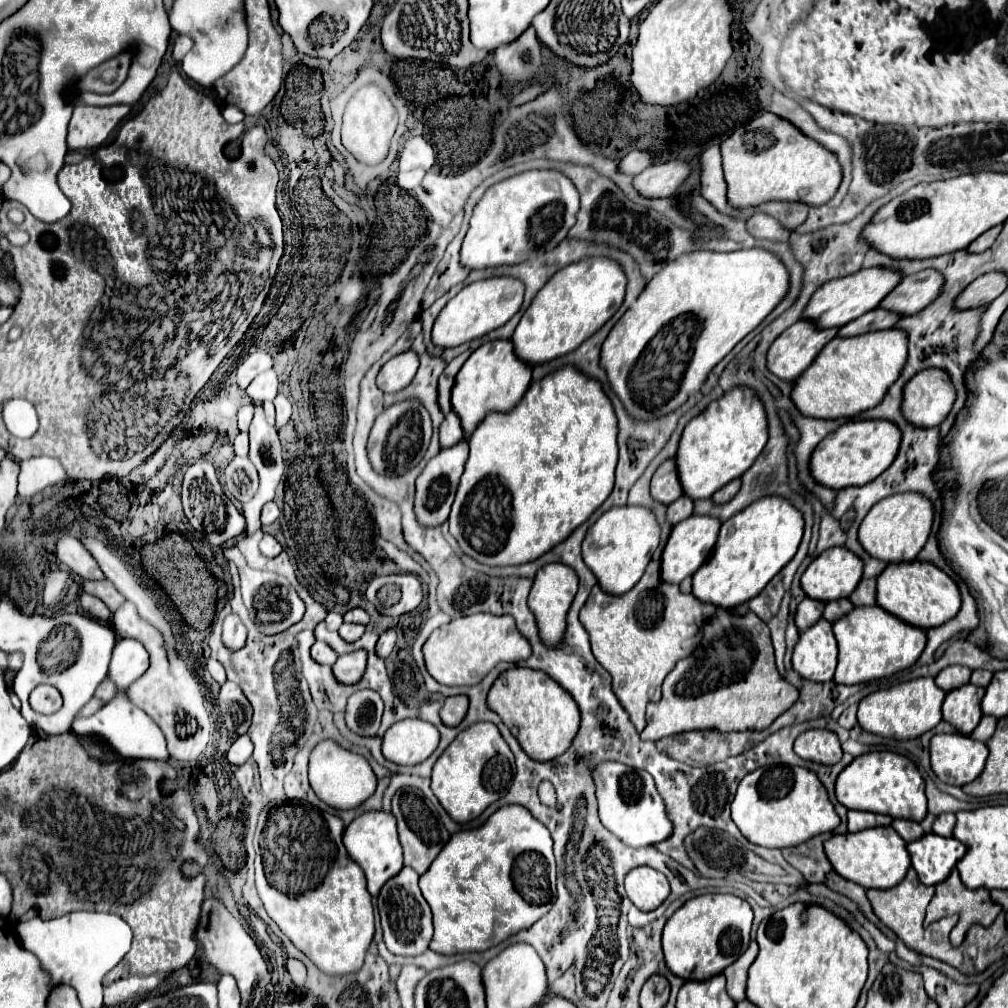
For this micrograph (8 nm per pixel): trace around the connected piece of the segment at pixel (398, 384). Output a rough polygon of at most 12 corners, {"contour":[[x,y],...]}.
{"contour":[[418,353],[392,357],[378,373],[384,393],[404,389],[418,369]]}

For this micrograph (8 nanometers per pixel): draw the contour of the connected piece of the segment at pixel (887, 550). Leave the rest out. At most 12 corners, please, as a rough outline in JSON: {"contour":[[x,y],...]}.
{"contour":[[924,493],[886,497],[864,517],[858,539],[888,563],[918,557],[932,533]]}

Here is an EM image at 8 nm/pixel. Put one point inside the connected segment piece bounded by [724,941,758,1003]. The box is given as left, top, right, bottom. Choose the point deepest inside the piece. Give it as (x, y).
(736, 974)

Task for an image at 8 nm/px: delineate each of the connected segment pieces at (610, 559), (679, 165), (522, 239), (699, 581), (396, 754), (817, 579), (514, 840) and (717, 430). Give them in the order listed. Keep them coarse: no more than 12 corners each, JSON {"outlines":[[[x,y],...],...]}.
{"outlines":[[[612,507],[588,529],[584,563],[606,593],[640,581],[658,545],[654,511]],[[666,161],[634,177],[644,197],[670,197],[688,179],[688,161]],[[554,169],[494,183],[460,259],[522,263],[576,223],[580,193]],[[770,495],[726,519],[692,577],[704,603],[756,597],[798,551],[804,517]],[[422,719],[394,723],[386,759],[416,765],[438,747],[438,729]],[[830,547],[802,575],[808,597],[850,597],[864,561]],[[520,805],[454,833],[420,889],[430,949],[486,951],[554,901]],[[750,387],[714,399],[684,429],[684,493],[712,497],[768,443]]]}

